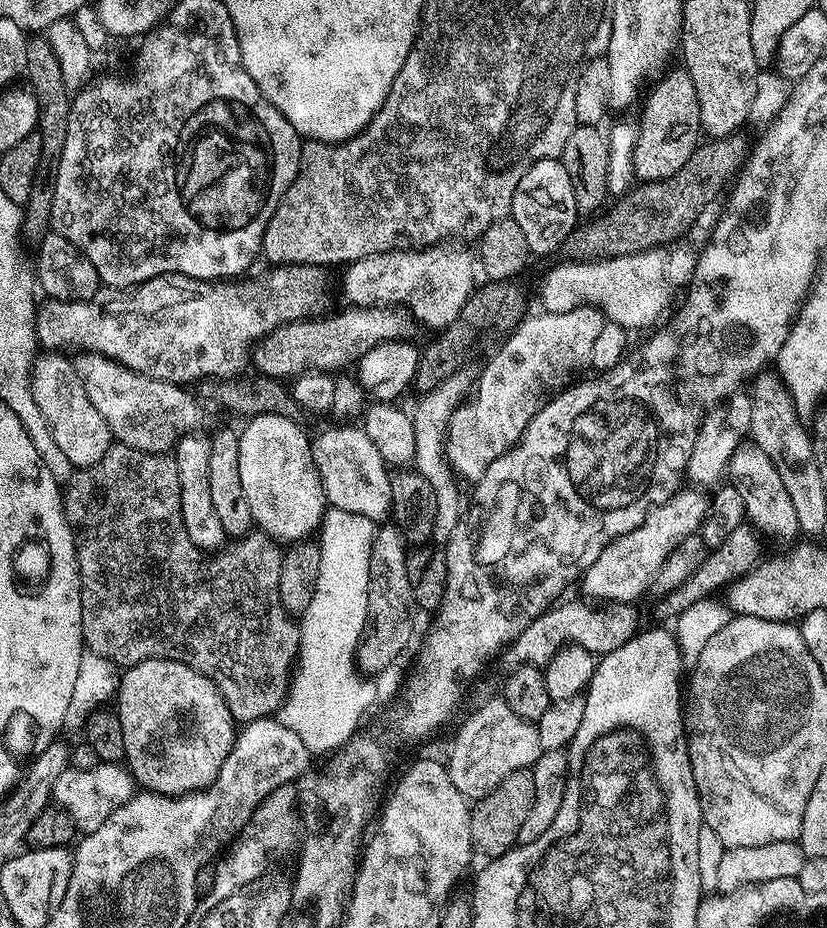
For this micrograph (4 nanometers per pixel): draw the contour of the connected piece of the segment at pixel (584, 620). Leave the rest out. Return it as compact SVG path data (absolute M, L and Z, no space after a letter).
M565 599L542 613L534 622L530 622L530 626L526 626L524 633L511 645L510 652L517 656L515 659L537 666L547 666L554 658L556 651L565 642L570 641L581 644L585 650L593 654L613 652L618 650L618 646L622 646L627 640L632 639L641 627L635 603L608 602L600 606L604 608L591 608L588 605L591 603L587 599L579 599Z

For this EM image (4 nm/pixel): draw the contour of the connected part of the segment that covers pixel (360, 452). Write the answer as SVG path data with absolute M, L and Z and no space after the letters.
M331 426L320 437L312 440L312 457L318 474L322 478L324 499L338 510L350 510L350 514L362 514L377 522L389 519L392 510L392 478L389 465L384 462L384 453L370 442L370 438L360 426Z

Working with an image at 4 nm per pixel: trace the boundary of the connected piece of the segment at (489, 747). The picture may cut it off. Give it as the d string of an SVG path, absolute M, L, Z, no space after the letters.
M503 698L488 700L464 725L460 728L460 733L456 736L456 741L452 744L452 753L446 759L446 767L450 774L450 782L458 786L460 793L465 800L475 802L486 798L510 774L514 774L523 768L531 769L542 751L537 725L530 720L524 720L516 711L508 705L508 701Z

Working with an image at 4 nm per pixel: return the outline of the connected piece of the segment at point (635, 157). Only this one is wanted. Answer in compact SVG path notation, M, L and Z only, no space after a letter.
M683 66L674 68L663 73L664 81L649 94L648 101L647 96L643 101L644 117L638 120L632 155L632 172L640 182L665 180L678 174L702 140L698 90L694 90L694 82L690 82L690 74Z

